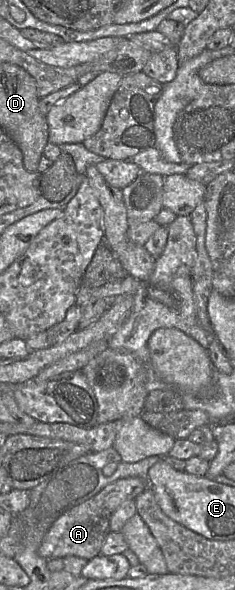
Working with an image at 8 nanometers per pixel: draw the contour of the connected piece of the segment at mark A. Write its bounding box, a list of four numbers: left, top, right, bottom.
[38,477,148,560]

